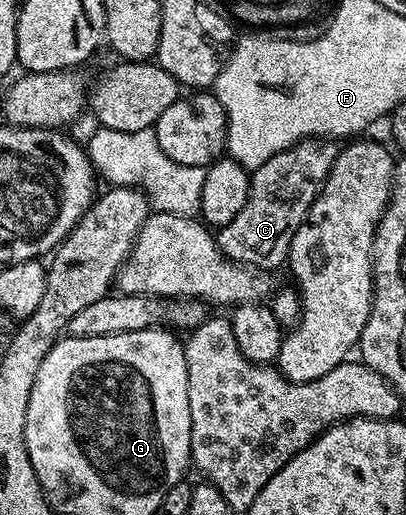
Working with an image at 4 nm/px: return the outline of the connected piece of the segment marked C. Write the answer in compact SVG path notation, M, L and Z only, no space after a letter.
M305 138L296 146L290 146L287 150L277 152L277 156L265 160L265 164L261 164L261 168L257 168L250 175L251 194L245 200L245 208L241 208L241 212L237 212L237 216L233 216L229 224L218 227L217 241L223 255L234 262L243 263L244 266L256 266L258 270L268 272L275 272L279 265L284 265L293 244L293 236L306 220L339 151L340 147L332 139Z

